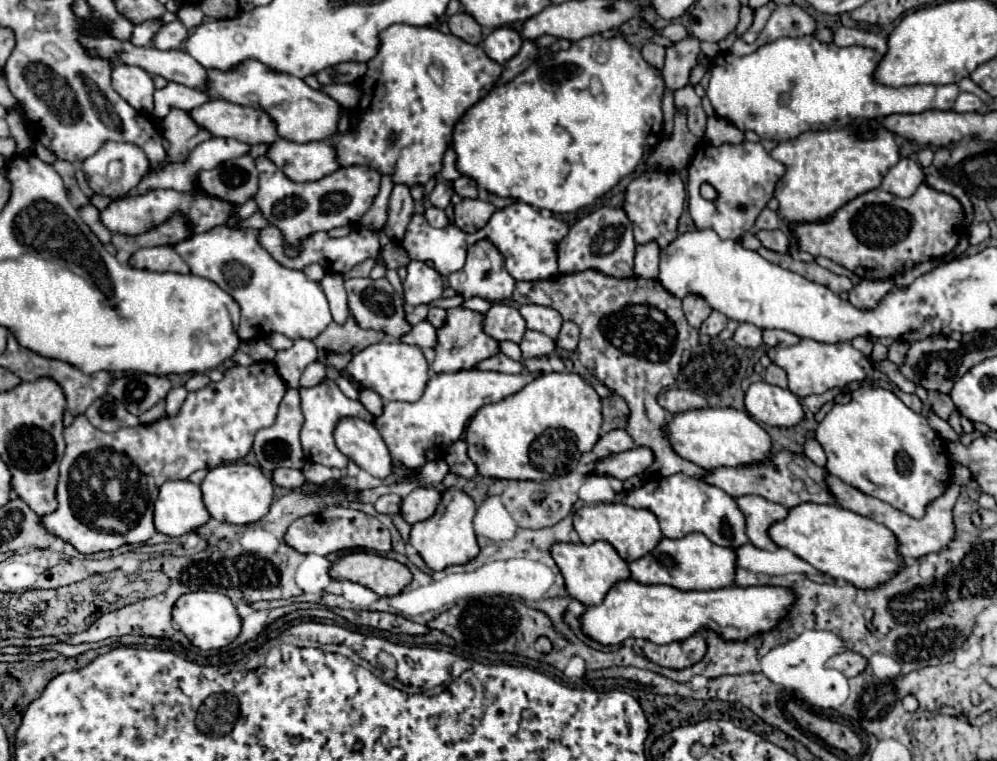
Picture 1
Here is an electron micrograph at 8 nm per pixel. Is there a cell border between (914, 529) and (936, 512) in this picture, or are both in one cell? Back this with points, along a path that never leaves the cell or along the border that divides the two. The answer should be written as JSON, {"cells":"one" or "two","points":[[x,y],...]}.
{"cells":"one","points":[[926,521]]}

